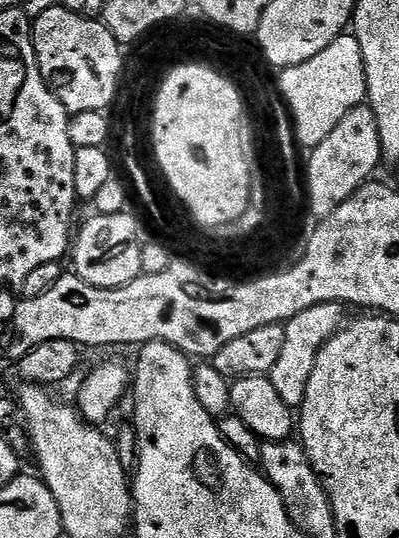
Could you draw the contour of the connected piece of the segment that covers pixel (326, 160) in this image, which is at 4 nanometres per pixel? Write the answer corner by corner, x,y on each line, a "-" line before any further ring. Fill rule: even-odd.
364,103
353,107
353,111
349,111
349,115
341,119
338,129
331,134
331,140
321,143
319,152
312,161
311,193
314,213
337,211
337,207
345,203
345,199
349,199
374,178
371,176
379,161
383,160
381,135
377,131
377,119
371,106

